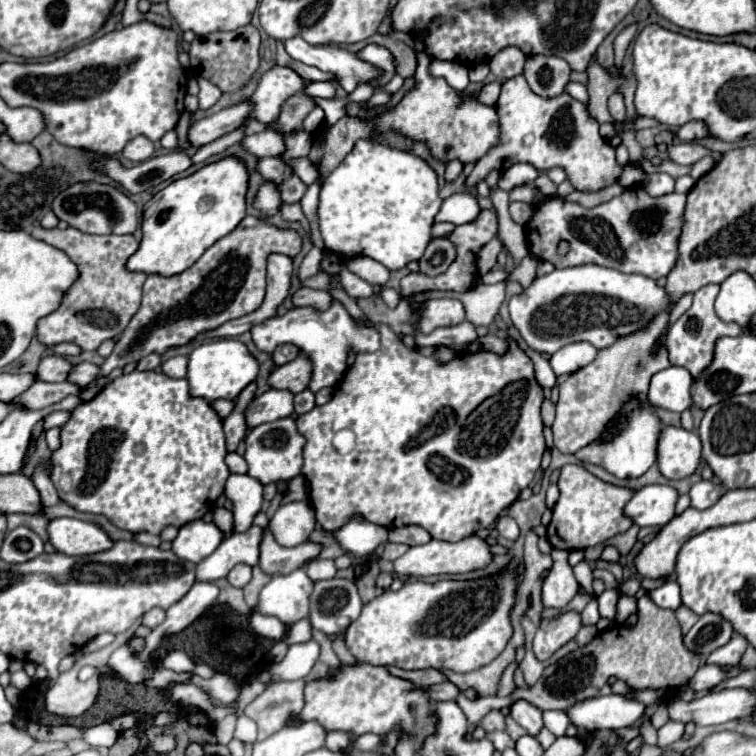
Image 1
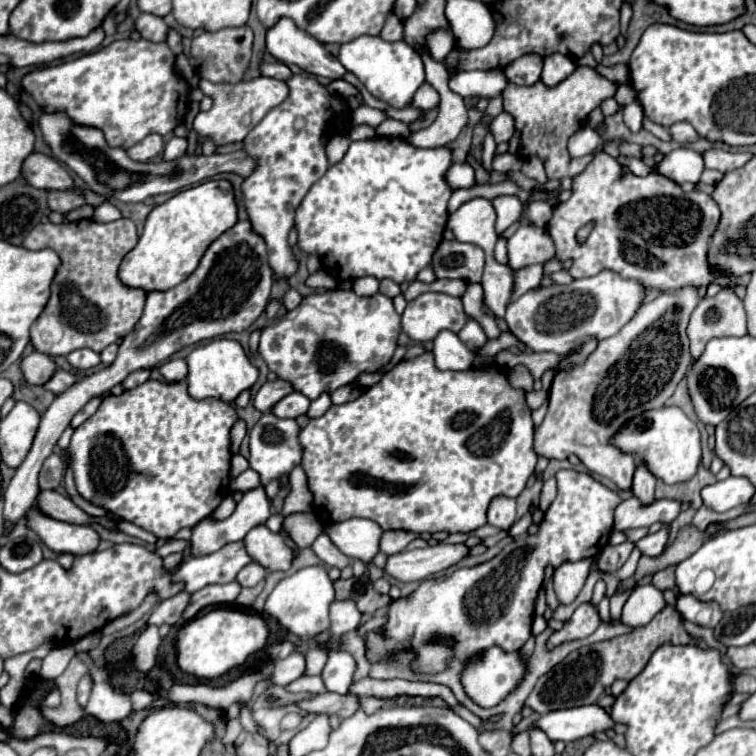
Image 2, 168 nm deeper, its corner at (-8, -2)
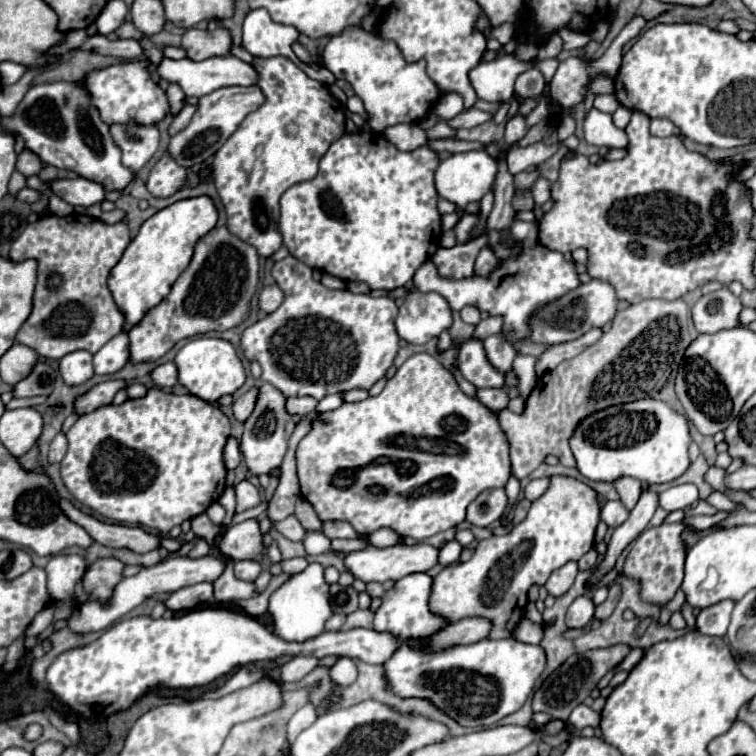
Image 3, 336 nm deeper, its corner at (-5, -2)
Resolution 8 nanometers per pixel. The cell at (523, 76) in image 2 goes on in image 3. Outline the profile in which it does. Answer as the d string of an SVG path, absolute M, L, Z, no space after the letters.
M529 69L521 73L515 81L515 97L517 99L531 99L531 97L541 97L545 89L545 79L539 69Z

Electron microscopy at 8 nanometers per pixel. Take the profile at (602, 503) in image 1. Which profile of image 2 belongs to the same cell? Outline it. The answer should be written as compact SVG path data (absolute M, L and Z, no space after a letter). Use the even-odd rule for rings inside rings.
M562 469L556 473L556 481L558 481L558 495L554 503L550 505L550 509L544 513L540 531L536 535L528 535L526 539L516 539L508 543L498 557L478 567L456 569L454 575L426 579L410 595L394 599L388 607L386 625L376 631L370 631L364 639L368 643L368 659L390 659L392 655L400 653L396 651L400 643L408 643L408 647L412 647L412 653L414 653L412 667L416 667L420 675L432 675L432 673L446 671L454 657L458 657L462 663L468 663L468 659L476 659L476 655L482 655L484 651L488 651L488 647L502 647L504 651L518 651L526 643L526 639L532 635L534 601L542 585L546 565L558 567L564 561L596 557L608 543L608 537L614 527L614 509L622 501L616 491L604 487L600 481L592 479L588 473L580 473L574 469ZM428 635L448 635L448 639L456 639L456 643L452 643L452 647L440 647L440 643L424 643Z

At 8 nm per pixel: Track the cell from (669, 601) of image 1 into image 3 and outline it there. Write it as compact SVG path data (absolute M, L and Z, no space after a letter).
M721 601L717 605L703 609L697 617L697 631L701 631L703 635L723 637L727 633L727 625L729 625L733 605L735 605L733 601Z

